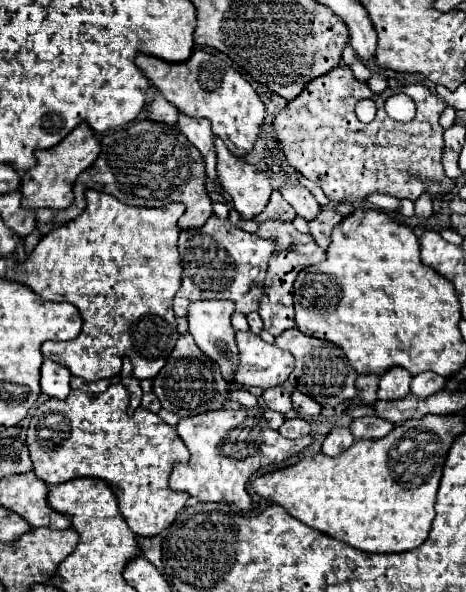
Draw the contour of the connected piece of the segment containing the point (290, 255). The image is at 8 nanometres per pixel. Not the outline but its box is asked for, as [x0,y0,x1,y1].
[257,220,325,336]

